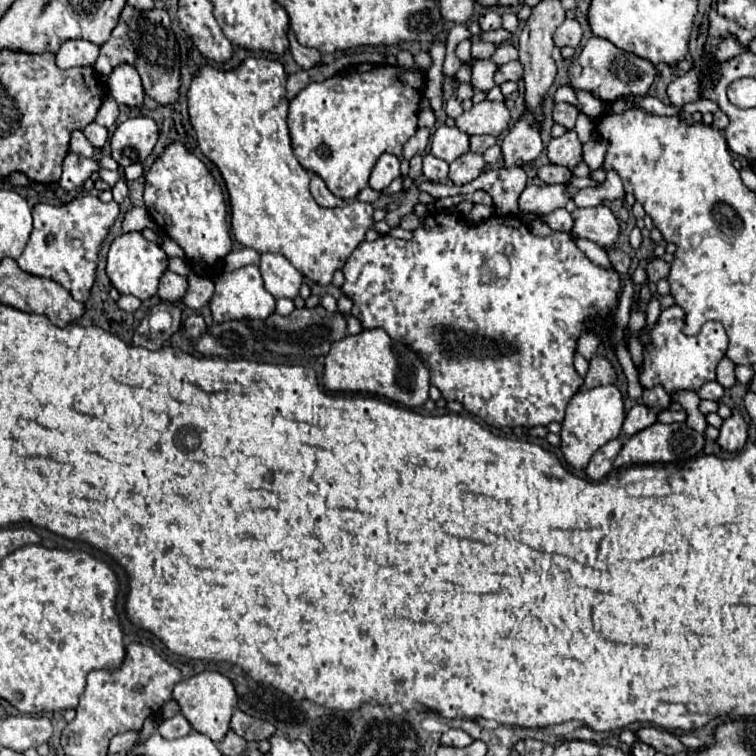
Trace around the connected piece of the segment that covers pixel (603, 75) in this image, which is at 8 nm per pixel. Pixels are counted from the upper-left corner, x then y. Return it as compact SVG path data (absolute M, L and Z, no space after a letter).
M591 37L585 43L585 47L581 49L577 61L583 67L583 71L579 77L571 77L571 87L575 91L579 91L579 89L589 91L593 97L601 99L603 103L613 103L627 95L633 95L633 97L647 95L649 87L653 85L653 81L657 77L657 69L651 61L641 59L633 53L627 53L601 37Z

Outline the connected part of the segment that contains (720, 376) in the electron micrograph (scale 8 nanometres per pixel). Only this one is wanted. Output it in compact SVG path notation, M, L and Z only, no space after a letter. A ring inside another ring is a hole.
M721 359L719 365L717 365L717 383L725 389L733 387L735 385L735 377L733 377L733 369L735 365L729 361L729 359ZM729 373L731 373L731 383L729 383Z

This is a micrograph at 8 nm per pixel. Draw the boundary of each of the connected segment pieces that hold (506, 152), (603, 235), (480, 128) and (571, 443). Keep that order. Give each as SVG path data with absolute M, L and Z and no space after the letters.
M525 109L521 113L521 117L505 135L501 149L507 167L525 165L539 157L539 153L543 151L543 143L539 135L539 125L535 121L535 113L531 109Z
M605 203L587 209L575 209L573 221L575 225L571 229L571 237L593 241L603 249L609 249L617 243L619 221Z
M485 99L459 115L455 119L455 125L467 135L499 135L507 129L509 119L511 117L505 103Z
M599 385L593 389L579 391L567 405L567 415L561 425L561 451L569 465L575 469L585 469L591 455L611 439L621 435L625 421L625 405L619 389L615 385Z

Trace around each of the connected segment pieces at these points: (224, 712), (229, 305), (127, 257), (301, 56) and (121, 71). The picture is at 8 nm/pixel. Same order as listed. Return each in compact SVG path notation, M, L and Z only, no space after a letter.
M203 671L199 675L193 675L189 679L183 679L173 689L173 699L181 707L181 715L191 723L191 727L203 735L207 735L215 745L221 743L225 733L229 731L229 721L237 705L237 695L233 689L233 683L217 673L217 671Z
M245 265L231 273L223 273L215 281L215 293L209 301L211 315L217 323L233 321L233 319L261 319L265 321L271 313L275 313L275 297L265 291L263 279L257 265Z
M123 233L109 247L107 277L121 295L135 295L141 301L153 297L157 293L157 283L165 269L167 269L165 251L159 245L147 241L141 233Z
M293 31L287 33L287 39L289 39L289 53L291 53L293 59L297 61L297 65L301 65L303 69L311 69L313 65L319 63L319 51L317 51L317 49L299 45Z
M119 63L111 71L107 85L109 85L109 95L117 103L123 103L123 105L129 105L129 107L137 107L137 105L143 103L141 77L139 77L139 73L133 65Z

